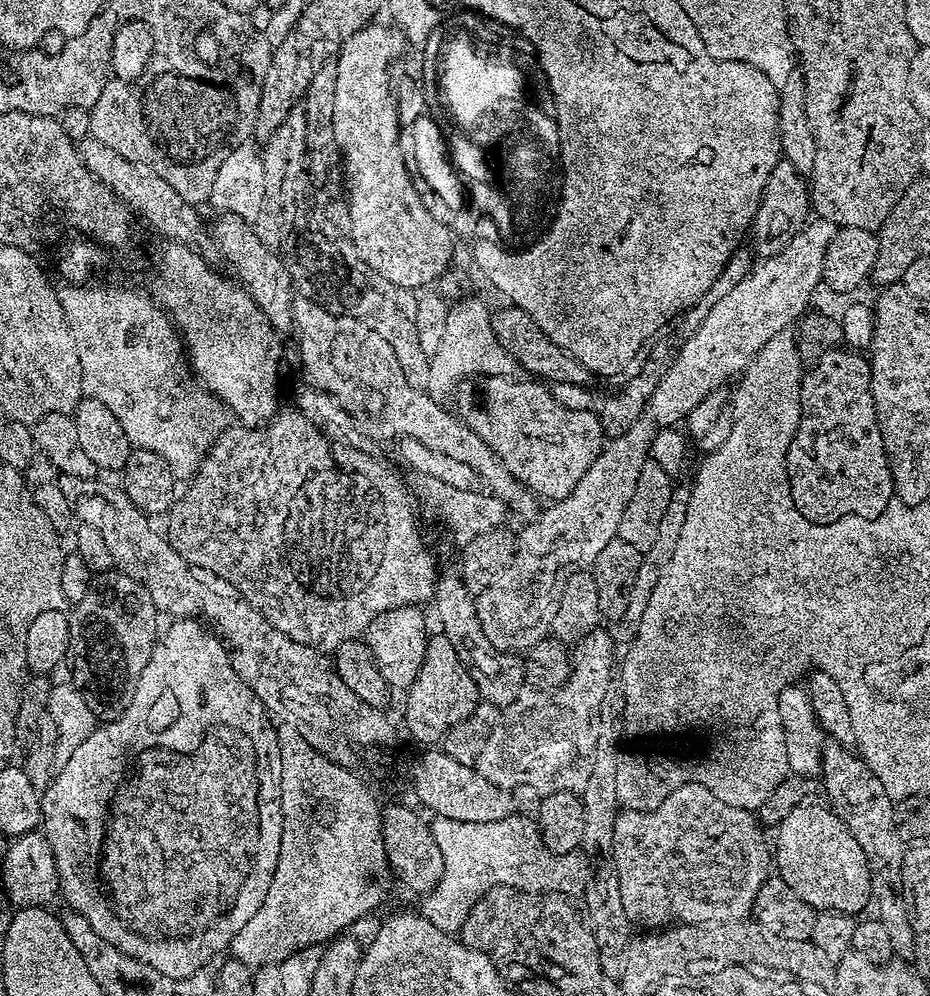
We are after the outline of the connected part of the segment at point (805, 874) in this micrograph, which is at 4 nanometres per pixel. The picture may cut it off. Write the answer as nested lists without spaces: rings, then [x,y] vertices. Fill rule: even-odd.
[[[805,803],[798,807],[788,815],[775,829],[776,836],[776,856],[774,852],[774,868],[778,871],[779,879],[786,882],[786,886],[790,886],[790,890],[794,890],[794,894],[798,894],[798,898],[802,898],[802,902],[806,902],[810,907],[816,909],[817,912],[841,912],[850,917],[855,917],[856,912],[860,912],[864,907],[870,904],[870,870],[866,866],[866,854],[862,854],[858,842],[854,842],[854,837],[850,835],[850,830],[846,830],[846,826],[842,826],[842,822],[838,822],[836,815],[832,813],[832,809],[827,806]]]

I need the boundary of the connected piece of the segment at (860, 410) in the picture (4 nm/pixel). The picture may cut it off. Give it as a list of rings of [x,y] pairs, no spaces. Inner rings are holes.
[[[847,347],[832,348],[816,359],[800,381],[800,421],[786,454],[790,498],[811,524],[838,522],[847,516],[873,520],[893,503],[892,475],[878,430],[872,397],[872,365],[867,355]]]

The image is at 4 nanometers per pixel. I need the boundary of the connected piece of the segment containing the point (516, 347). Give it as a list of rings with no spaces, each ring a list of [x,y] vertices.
[[[515,306],[505,307],[505,312],[495,313],[492,316],[492,335],[496,343],[504,349],[504,353],[513,361],[516,360],[537,381],[549,380],[552,386],[558,384],[573,384],[579,388],[588,388],[594,373],[573,359],[568,352],[562,351],[551,338],[539,328],[527,314]]]

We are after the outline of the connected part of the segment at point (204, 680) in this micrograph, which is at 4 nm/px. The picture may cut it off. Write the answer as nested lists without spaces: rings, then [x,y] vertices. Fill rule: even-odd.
[[[179,620],[168,633],[161,635],[152,647],[150,662],[138,678],[134,698],[130,706],[117,720],[101,723],[96,731],[70,754],[66,766],[53,775],[51,784],[43,789],[40,801],[42,831],[52,848],[56,863],[59,891],[64,892],[67,907],[76,912],[92,928],[98,938],[117,951],[138,962],[150,966],[161,977],[172,980],[190,978],[198,969],[205,967],[215,952],[229,947],[238,930],[258,914],[258,906],[270,890],[274,870],[280,857],[280,839],[284,823],[280,809],[280,742],[277,729],[268,725],[269,717],[260,700],[238,678],[231,663],[224,660],[208,645],[209,633],[201,621]]]

